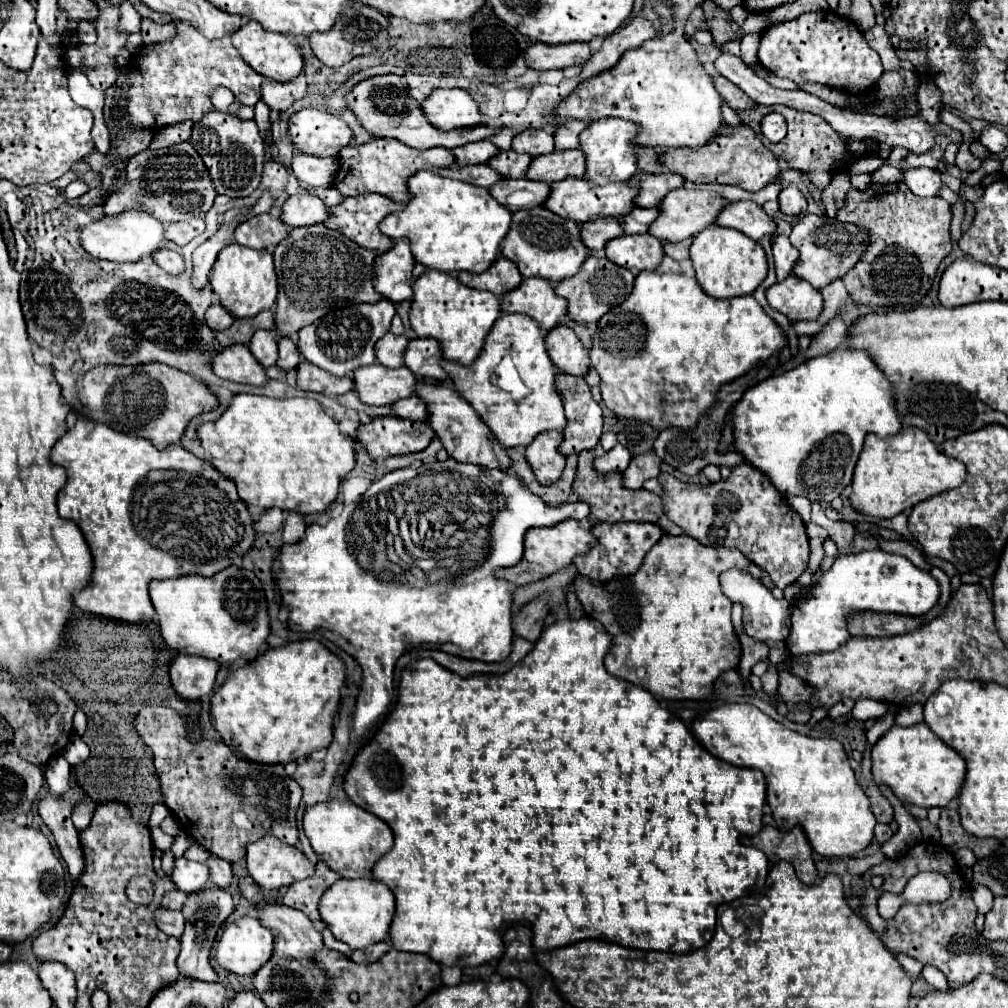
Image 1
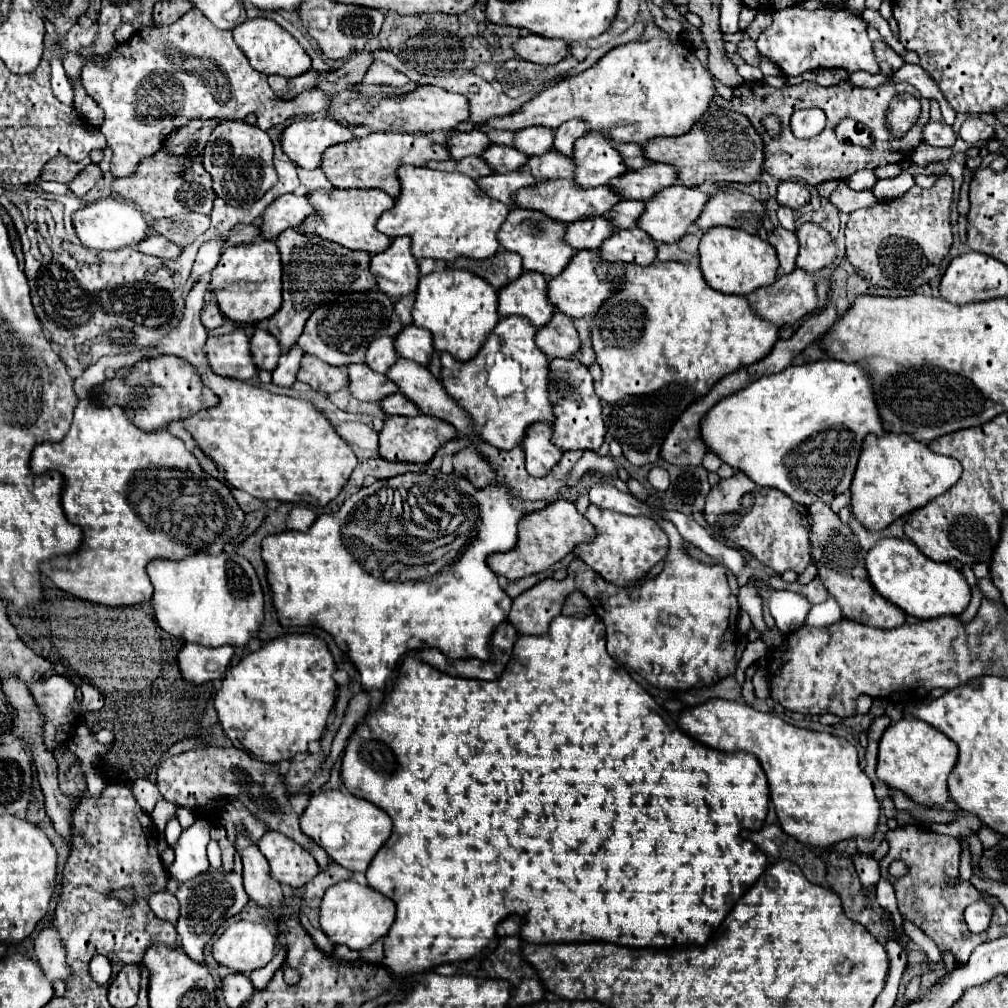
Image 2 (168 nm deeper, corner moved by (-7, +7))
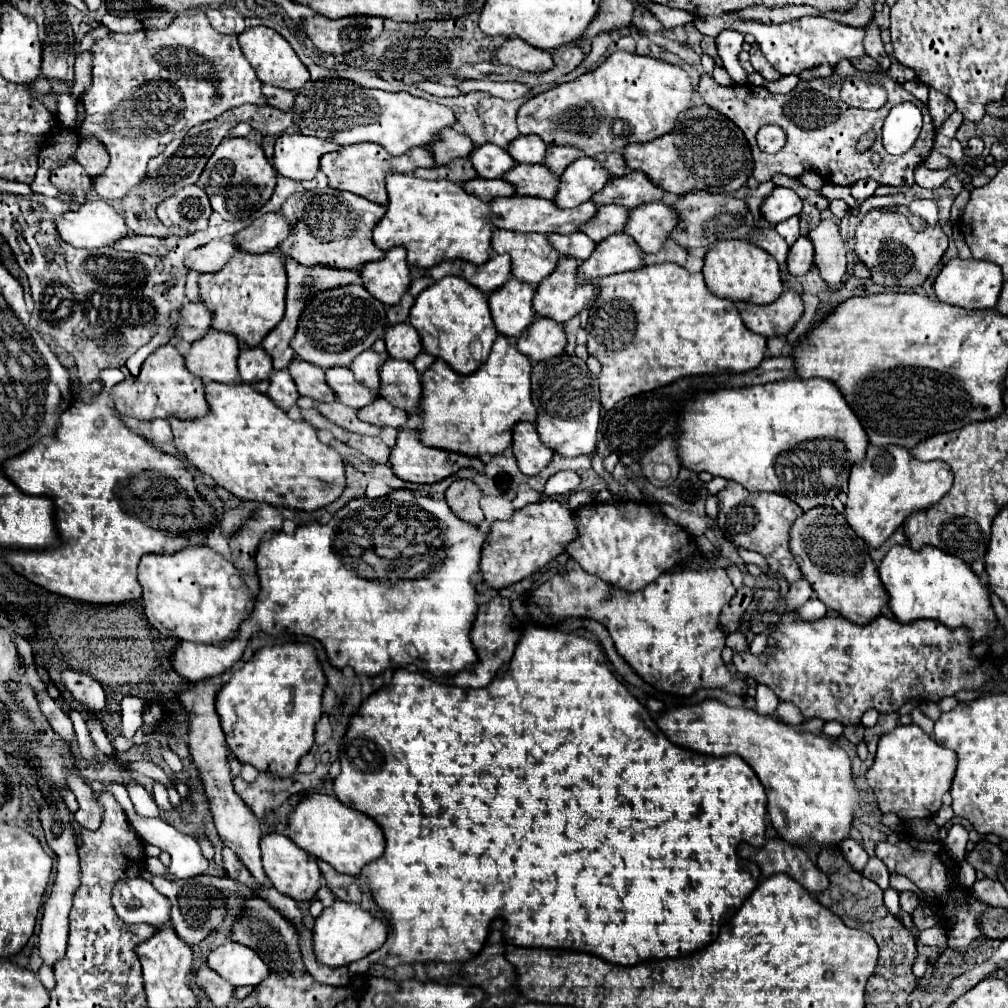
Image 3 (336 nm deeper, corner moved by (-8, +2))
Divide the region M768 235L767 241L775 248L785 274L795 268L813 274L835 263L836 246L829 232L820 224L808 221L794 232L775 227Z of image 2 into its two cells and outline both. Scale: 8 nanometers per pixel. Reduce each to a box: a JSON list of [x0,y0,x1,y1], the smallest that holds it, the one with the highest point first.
[[794,221,836,274],[767,227,799,274]]

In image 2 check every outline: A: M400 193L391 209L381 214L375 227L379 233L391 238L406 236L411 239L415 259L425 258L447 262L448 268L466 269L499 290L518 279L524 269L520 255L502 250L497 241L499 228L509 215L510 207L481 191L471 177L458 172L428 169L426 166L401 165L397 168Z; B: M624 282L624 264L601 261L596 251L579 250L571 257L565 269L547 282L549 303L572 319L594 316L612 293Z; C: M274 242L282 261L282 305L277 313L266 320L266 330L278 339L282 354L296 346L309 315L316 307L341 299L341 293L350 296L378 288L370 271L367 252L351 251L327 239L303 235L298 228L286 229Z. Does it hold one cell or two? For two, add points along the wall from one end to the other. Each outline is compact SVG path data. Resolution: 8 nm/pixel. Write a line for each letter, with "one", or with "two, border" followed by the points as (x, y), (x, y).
A: two, border (500, 250), (497, 250), (487, 258), (479, 259), (459, 256), (447, 262)
B: one
C: one

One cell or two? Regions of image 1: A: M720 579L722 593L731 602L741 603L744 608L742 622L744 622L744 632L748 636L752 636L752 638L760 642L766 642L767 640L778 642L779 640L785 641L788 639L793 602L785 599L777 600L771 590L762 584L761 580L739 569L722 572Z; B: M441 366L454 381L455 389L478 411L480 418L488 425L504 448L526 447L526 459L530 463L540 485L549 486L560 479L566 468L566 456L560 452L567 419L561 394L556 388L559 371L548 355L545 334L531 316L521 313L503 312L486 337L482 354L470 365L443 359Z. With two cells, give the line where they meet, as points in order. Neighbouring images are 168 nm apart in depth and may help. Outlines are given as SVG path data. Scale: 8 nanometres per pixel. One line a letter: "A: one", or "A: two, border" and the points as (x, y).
A: one
B: two, border (562, 432), (558, 430), (542, 431), (526, 447)

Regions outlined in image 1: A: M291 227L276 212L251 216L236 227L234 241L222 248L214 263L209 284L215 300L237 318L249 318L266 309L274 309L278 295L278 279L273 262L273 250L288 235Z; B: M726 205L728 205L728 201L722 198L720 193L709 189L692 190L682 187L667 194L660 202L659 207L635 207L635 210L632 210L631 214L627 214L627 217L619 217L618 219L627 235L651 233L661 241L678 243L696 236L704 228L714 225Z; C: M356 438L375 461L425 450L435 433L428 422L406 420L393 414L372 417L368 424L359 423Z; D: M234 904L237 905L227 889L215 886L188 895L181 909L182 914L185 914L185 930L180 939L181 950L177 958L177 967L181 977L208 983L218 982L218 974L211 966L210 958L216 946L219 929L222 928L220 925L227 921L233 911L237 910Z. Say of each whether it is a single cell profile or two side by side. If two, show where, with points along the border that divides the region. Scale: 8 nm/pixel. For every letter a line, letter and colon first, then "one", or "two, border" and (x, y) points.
A: two, border (234, 241), (249, 247), (267, 249), (272, 252)
B: two, border (659, 207), (658, 216), (650, 225), (647, 230), (648, 232)
C: one
D: one

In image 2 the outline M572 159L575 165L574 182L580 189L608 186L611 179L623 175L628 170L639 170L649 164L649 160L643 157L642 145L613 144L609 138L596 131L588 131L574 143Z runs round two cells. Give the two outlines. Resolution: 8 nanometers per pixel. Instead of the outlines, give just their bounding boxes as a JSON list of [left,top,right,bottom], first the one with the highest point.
[[573,131,628,189],[614,143,649,170]]

